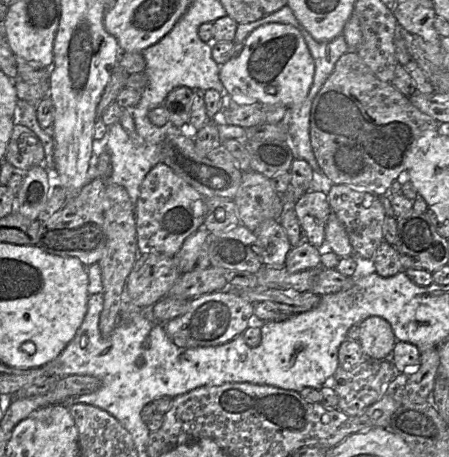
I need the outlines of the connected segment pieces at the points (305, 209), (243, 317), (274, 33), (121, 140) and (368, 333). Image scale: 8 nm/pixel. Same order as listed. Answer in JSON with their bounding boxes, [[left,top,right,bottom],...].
[[292,191,331,249],[163,292,255,347],[219,23,315,108],[88,122,161,206],[359,316,397,358]]

